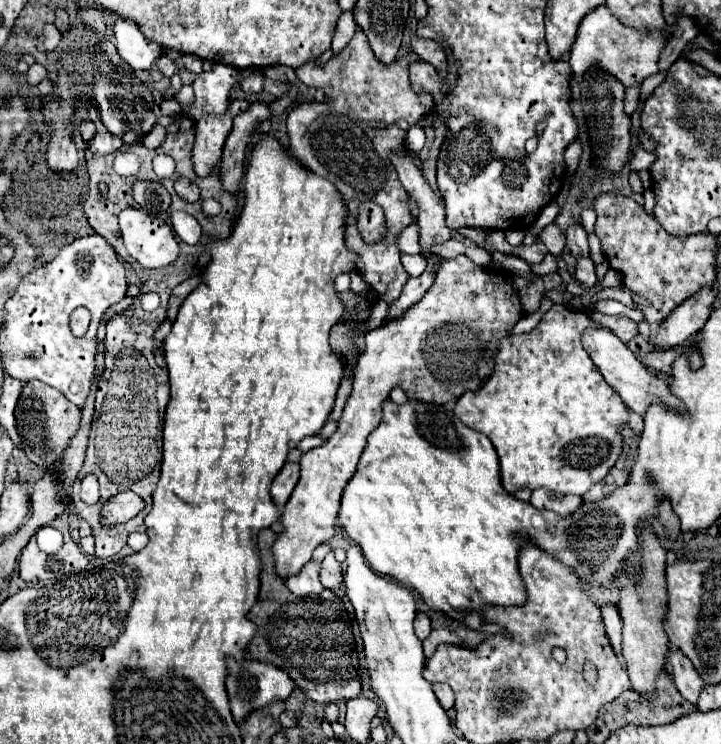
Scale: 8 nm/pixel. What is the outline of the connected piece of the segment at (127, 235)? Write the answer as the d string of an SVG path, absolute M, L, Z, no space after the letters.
M126 208L119 214L119 226L126 250L144 268L162 268L176 260L178 240L170 224L160 218L152 218L142 208Z

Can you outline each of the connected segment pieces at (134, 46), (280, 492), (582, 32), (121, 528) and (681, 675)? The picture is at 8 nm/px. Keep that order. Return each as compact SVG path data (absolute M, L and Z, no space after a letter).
M116 18L114 36L120 58L128 62L132 70L150 70L154 60L158 60L162 54L162 46L146 40L138 24L130 18Z
M286 462L284 464L284 468L280 470L280 474L272 482L272 498L274 498L274 504L284 506L288 502L294 486L298 484L298 474L300 474L298 462Z
M602 4L582 18L582 26L578 26L578 38L570 50L570 66L574 76L582 76L592 64L598 64L614 74L624 86L638 86L644 78L658 72L658 54L662 52L666 38L666 32L648 32L624 26Z
M142 510L138 514L138 518L132 518L132 520L124 522L124 524L114 526L114 528L102 528L100 524L96 528L92 528L94 540L96 540L96 556L98 558L110 558L110 556L118 554L126 546L128 534L146 532L146 526L144 526L144 516L146 514L148 512Z
M672 650L670 652L670 664L674 668L674 684L678 688L678 692L692 704L698 702L698 694L704 688L702 678L698 676L698 672L694 670L694 666L688 662L686 656L682 656L680 650Z

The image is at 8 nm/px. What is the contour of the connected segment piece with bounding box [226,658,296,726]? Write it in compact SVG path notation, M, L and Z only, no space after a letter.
M228 658L228 668L230 674L226 678L226 688L228 688L228 698L230 698L230 708L234 714L236 724L240 726L242 720L246 718L246 714L250 714L250 710L262 708L274 700L286 700L292 690L296 688L292 678L288 678L288 674L284 670L278 670L276 666L264 664L264 662L256 662L256 660L244 660L244 662L236 662L234 658Z

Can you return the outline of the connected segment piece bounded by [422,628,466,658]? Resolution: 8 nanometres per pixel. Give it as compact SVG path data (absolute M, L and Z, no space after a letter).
M436 628L436 630L432 630L432 632L430 632L430 636L422 642L422 644L424 644L424 654L426 654L426 658L432 658L432 654L434 654L434 650L436 650L436 646L438 646L438 644L442 644L442 642L458 644L458 646L466 646L466 644L464 644L464 640L462 640L456 632L448 630L448 628Z

